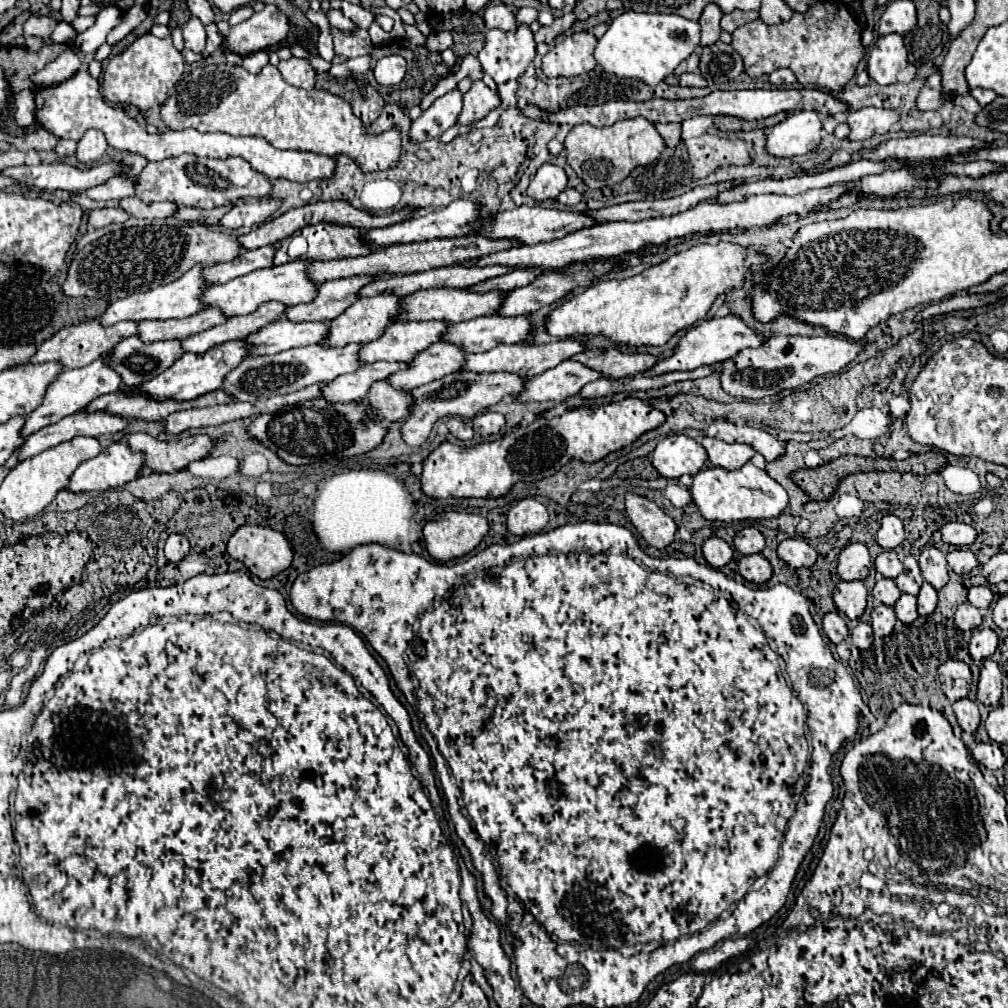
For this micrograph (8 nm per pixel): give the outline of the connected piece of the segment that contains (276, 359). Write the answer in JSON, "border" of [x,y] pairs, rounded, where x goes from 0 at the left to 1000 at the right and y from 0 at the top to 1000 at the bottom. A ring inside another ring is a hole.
{"border":[[[353,340],[343,342],[343,344],[296,344],[288,348],[280,348],[276,352],[266,352],[266,354],[244,354],[234,366],[230,366],[222,378],[220,378],[220,388],[232,394],[232,398],[256,398],[256,396],[266,396],[272,392],[282,392],[290,390],[296,386],[302,386],[312,380],[325,380],[327,376],[333,376],[335,372],[341,372],[343,368],[351,368],[351,364],[357,364]]]}

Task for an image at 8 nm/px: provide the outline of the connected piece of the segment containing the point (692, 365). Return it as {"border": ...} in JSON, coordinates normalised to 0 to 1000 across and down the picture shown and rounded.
{"border":[[[720,313],[714,316],[704,316],[704,318],[696,318],[692,324],[687,324],[679,334],[675,334],[673,342],[669,344],[667,352],[661,356],[655,356],[647,366],[639,368],[639,374],[649,374],[649,372],[657,372],[657,370],[667,370],[667,368],[685,368],[696,362],[710,362],[716,360],[724,354],[728,354],[732,348],[740,346],[740,344],[752,344],[756,342],[756,334],[740,324],[732,314]]]}

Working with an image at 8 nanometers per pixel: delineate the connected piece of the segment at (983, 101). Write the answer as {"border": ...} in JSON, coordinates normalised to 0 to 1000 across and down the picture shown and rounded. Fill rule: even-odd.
{"border":[[[962,88],[962,94],[976,106],[976,104],[980,104],[980,102],[984,102],[986,98],[988,98],[988,94],[986,94],[986,90],[982,90],[982,88]]]}

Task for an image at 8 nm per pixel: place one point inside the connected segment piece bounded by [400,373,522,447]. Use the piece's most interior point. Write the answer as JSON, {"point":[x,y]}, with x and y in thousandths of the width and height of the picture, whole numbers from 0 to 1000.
{"point":[455,391]}

